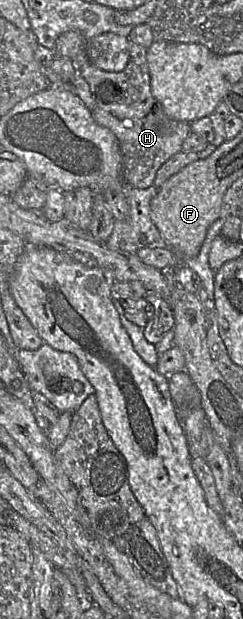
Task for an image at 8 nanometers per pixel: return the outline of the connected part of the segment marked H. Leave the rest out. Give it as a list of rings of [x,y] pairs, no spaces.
[[[130,41],[129,61],[120,72],[102,70],[89,61],[81,69],[94,97],[93,117],[98,124],[109,129],[116,137],[124,163],[124,177],[129,186],[145,189],[153,185],[159,168],[174,154],[182,151],[183,142],[191,133],[190,123],[169,118],[151,92],[150,74],[147,63],[147,48]]]

